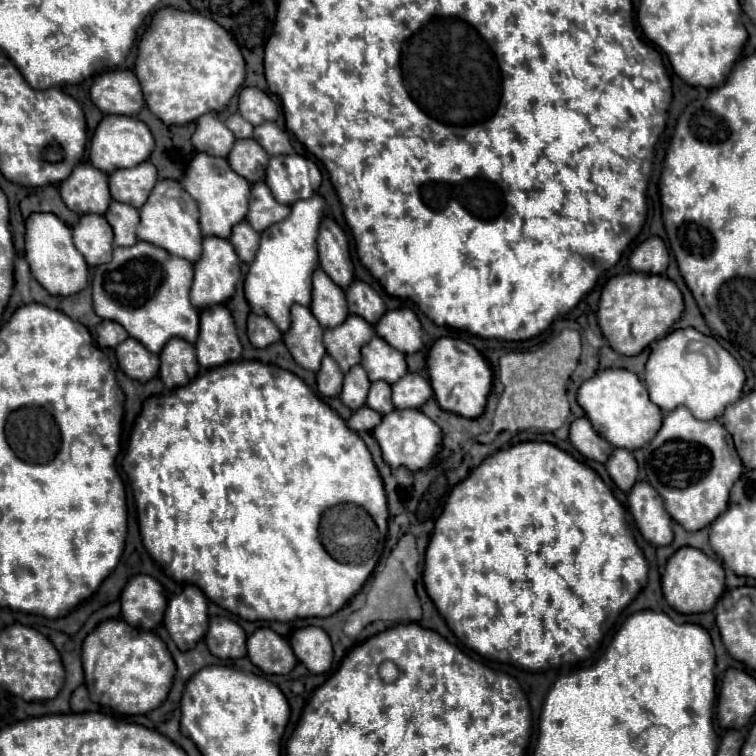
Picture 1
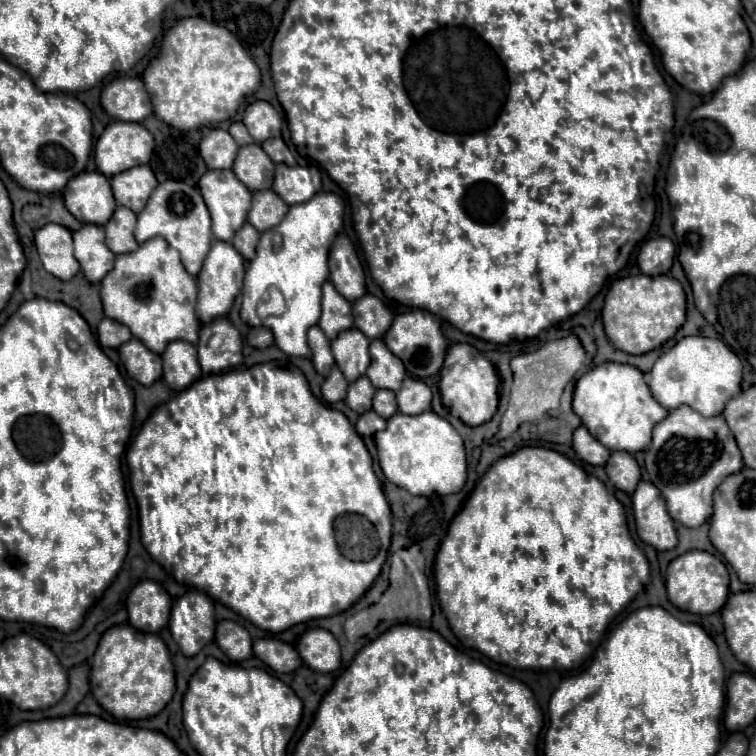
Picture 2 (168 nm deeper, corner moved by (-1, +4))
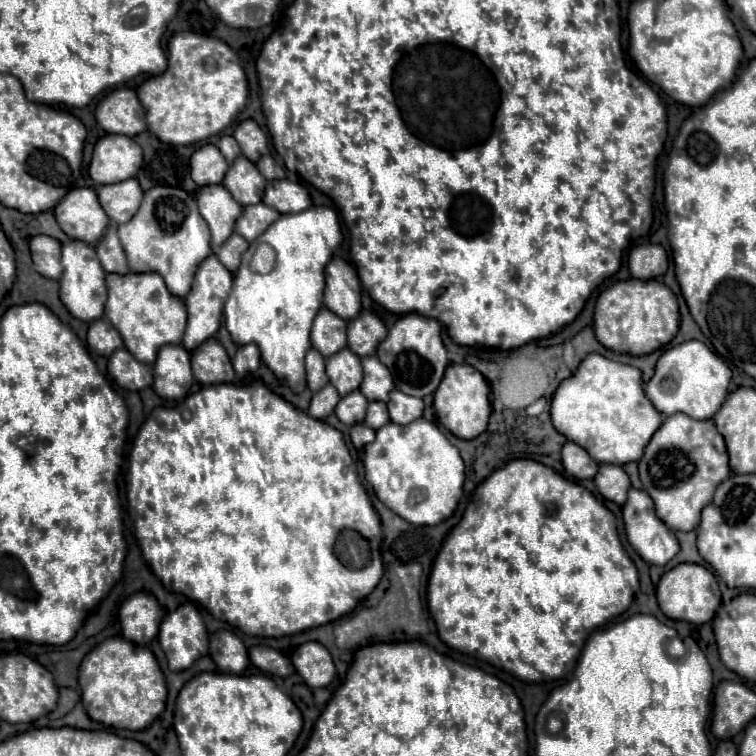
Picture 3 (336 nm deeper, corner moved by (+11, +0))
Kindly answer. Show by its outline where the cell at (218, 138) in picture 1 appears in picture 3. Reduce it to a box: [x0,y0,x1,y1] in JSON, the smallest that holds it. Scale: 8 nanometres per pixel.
[190,143,228,187]

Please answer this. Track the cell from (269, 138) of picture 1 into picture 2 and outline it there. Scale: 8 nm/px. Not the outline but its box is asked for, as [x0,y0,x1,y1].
[262,137,296,165]

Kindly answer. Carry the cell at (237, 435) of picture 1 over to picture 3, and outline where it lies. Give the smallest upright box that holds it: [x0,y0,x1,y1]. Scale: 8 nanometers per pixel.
[126,381,382,637]

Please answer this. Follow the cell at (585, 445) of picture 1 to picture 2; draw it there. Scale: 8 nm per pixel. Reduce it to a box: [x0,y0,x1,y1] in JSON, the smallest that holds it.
[574,427,610,465]

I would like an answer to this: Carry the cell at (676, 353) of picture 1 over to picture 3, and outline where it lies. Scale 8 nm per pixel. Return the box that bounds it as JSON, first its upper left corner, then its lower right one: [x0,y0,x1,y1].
[646,341,732,419]

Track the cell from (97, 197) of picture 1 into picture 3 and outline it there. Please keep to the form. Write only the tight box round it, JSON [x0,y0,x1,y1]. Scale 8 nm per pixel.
[54,187,108,245]

